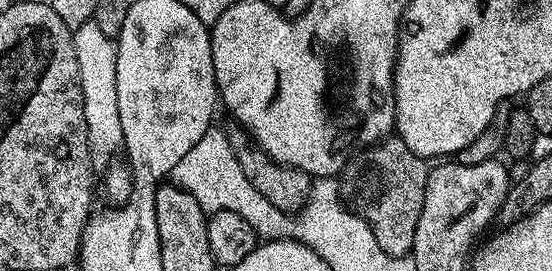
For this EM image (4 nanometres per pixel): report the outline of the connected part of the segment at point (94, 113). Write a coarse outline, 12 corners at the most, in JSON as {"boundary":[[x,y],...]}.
{"boundary":[[94,19],[73,51],[96,166],[122,150],[116,38]]}

